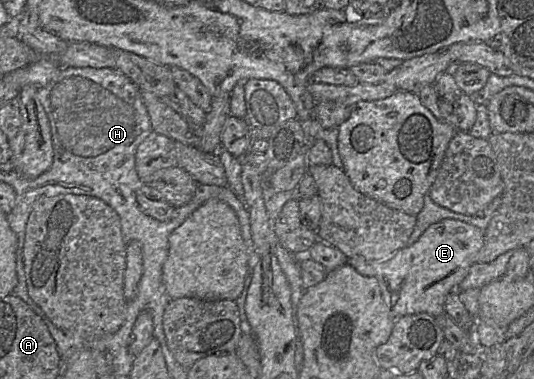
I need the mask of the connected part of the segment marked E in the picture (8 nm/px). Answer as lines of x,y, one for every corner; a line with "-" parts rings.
444,219
430,225
415,243
384,260
369,261
353,256
348,258
347,264
360,274
378,280
383,300
393,319
420,313
437,317
444,314
446,297
466,277
483,244
483,231
479,228
459,220

